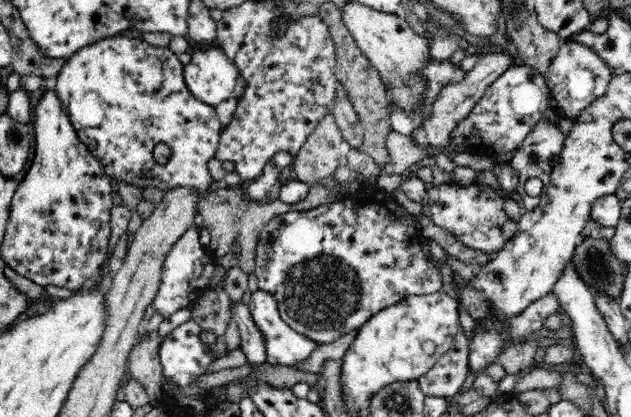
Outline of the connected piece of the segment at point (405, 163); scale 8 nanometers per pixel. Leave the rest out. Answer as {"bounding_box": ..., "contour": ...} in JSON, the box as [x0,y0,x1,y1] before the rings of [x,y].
{"bounding_box":[379,132,433,175],"contour":[[[390,132],[385,143],[390,163],[379,165],[380,174],[401,175],[408,171],[411,165],[416,164],[424,157],[432,156],[433,151],[424,149],[414,143],[407,135]]]}

